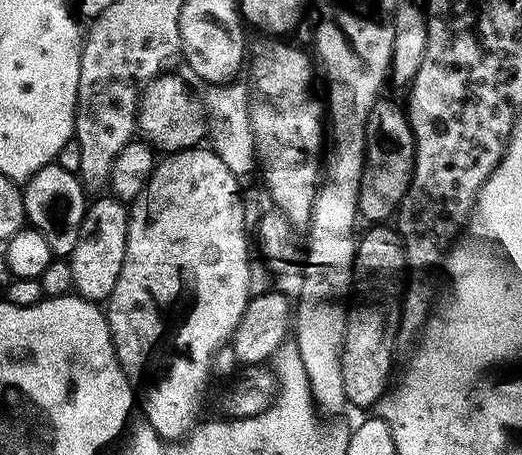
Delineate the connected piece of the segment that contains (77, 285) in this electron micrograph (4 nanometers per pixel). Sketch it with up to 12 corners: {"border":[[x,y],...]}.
{"border":[[129,206],[84,210],[67,258],[79,296],[107,302],[126,255]]}

